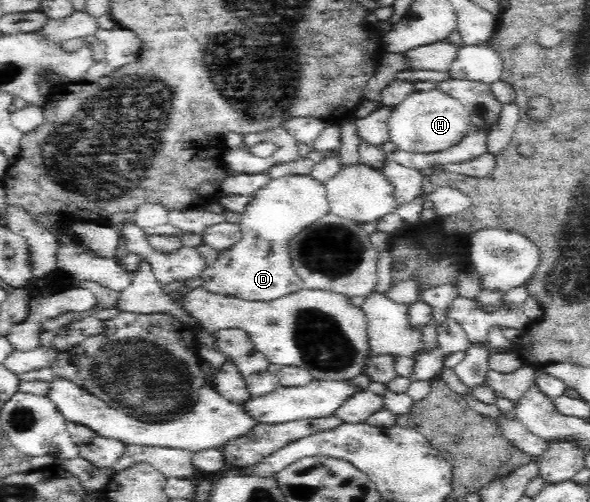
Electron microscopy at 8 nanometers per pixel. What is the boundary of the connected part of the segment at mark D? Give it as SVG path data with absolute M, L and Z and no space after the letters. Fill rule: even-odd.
M289 174L282 178L275 178L263 189L253 195L246 208L241 212L241 232L243 238L235 246L218 252L217 260L207 266L201 274L203 287L215 293L231 295L252 301L270 301L281 298L286 294L291 294L301 290L304 286L303 280L293 268L293 259L290 253L290 241L303 232L305 228L315 224L319 218L323 218L330 213L326 189L322 183L312 178L312 176L295 176Z

